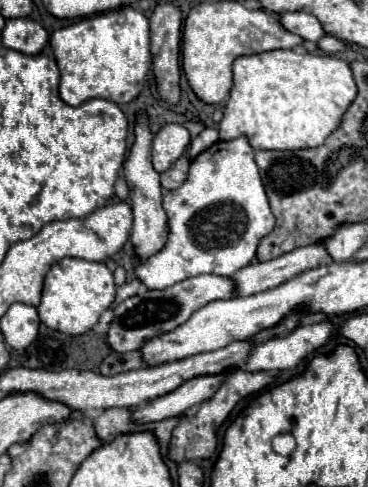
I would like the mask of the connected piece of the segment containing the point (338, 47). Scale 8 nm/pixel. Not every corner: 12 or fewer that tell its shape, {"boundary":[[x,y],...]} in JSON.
{"boundary":[[330,35],[318,41],[318,47],[326,53],[346,51],[348,45]]}

